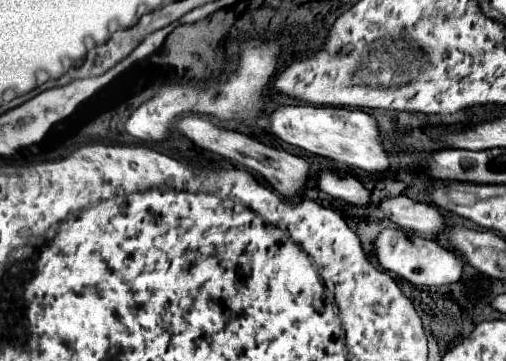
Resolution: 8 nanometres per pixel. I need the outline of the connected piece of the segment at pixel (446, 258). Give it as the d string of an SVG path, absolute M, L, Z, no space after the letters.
M384 229L376 239L376 255L386 271L398 273L414 285L450 285L462 277L462 259L450 249L440 247L436 241L408 235L402 229Z

